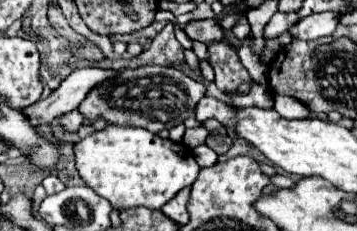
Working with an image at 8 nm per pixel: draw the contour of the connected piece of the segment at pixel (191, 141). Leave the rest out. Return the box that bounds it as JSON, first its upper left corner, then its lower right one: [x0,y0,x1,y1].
[183,127,209,149]

